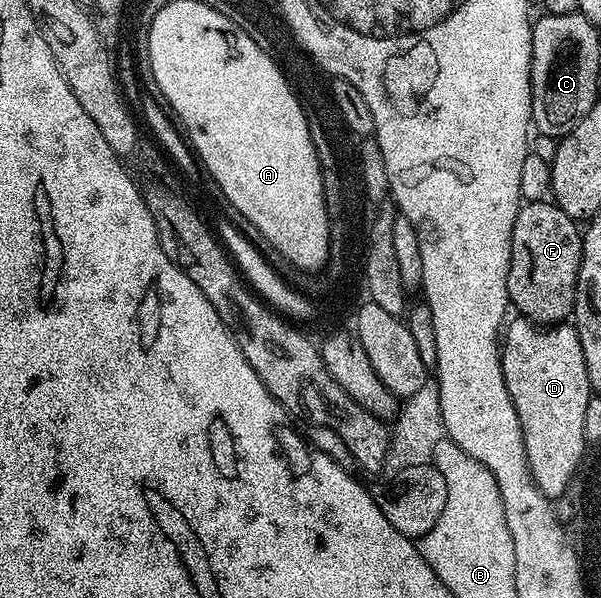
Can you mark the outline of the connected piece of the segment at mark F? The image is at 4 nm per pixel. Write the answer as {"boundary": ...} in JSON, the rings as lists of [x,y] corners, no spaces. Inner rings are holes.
{"boundary":[[[548,199],[522,203],[517,211],[513,237],[511,238],[511,266],[507,274],[507,290],[509,303],[518,308],[524,319],[542,326],[560,324],[573,311],[573,299],[577,293],[577,275],[581,269],[581,237],[582,229],[578,221],[572,220],[558,204]]]}

